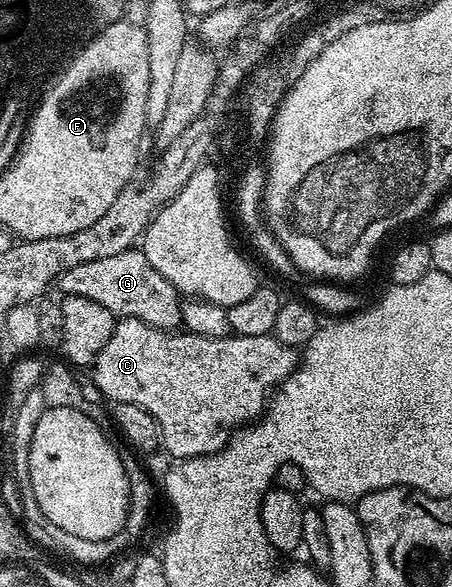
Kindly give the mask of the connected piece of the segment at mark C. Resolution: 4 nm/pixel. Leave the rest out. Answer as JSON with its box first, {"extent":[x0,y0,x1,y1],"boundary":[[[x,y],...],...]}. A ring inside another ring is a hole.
{"extent":[90,318,300,461],"boundary":[[[119,318],[115,321],[113,334],[109,334],[109,342],[105,342],[105,346],[101,346],[101,352],[97,354],[97,358],[90,372],[92,371],[91,376],[95,379],[96,386],[99,387],[100,394],[98,393],[98,395],[104,401],[111,400],[110,403],[112,405],[136,404],[137,406],[141,406],[141,410],[153,414],[153,418],[159,427],[159,439],[161,441],[162,451],[164,453],[167,451],[169,455],[175,456],[171,458],[181,461],[188,460],[189,458],[197,458],[198,456],[212,456],[214,452],[221,451],[227,445],[232,432],[258,420],[263,415],[273,390],[278,388],[284,380],[290,378],[292,372],[299,367],[300,359],[300,353],[296,349],[285,346],[281,341],[275,339],[274,335],[237,336],[232,334],[222,336],[221,338],[201,338],[197,334],[186,330],[154,328],[137,318]]]}

